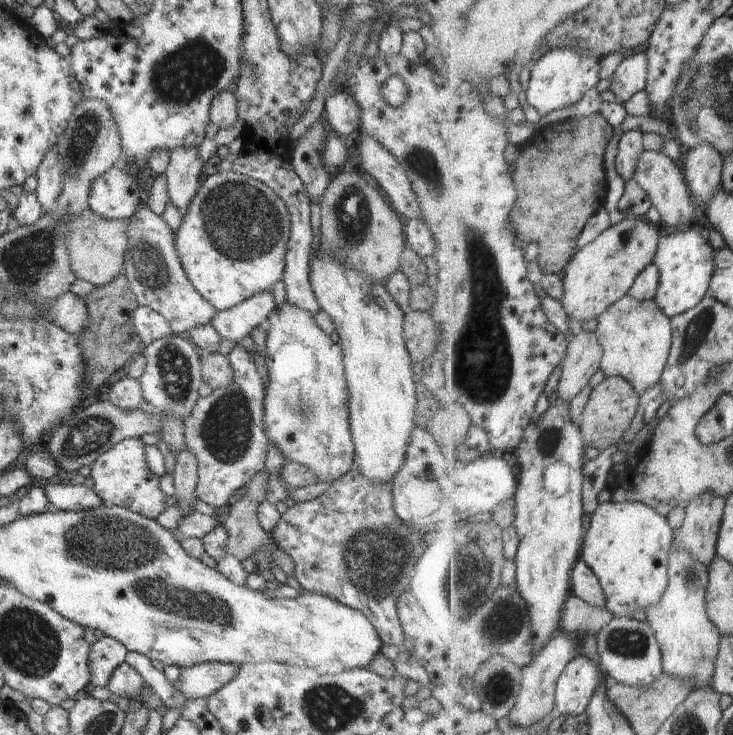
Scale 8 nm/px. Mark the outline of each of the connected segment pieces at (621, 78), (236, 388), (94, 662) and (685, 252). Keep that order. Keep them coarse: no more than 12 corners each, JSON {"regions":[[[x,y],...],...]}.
{"regions":[[[644,49],[624,58],[610,89],[626,104],[650,84]],[[252,354],[184,418],[198,500],[221,514],[265,470],[266,388]],[[112,637],[90,645],[90,686],[105,688],[127,648]],[[696,229],[665,232],[655,298],[670,317],[710,294],[717,250]]]}

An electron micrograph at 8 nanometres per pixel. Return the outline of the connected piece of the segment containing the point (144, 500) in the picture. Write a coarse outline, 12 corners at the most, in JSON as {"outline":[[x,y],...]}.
{"outline":[[138,438],[120,441],[90,465],[91,489],[157,519],[168,508],[160,477]]}

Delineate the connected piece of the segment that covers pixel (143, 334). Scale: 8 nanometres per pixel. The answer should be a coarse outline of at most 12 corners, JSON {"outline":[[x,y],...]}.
{"outline":[[144,305],[132,320],[143,347],[172,333],[161,314]]}

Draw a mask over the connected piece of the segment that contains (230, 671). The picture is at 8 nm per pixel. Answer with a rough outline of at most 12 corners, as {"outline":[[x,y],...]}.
{"outline":[[207,662],[181,669],[177,689],[206,699],[238,668]]}

